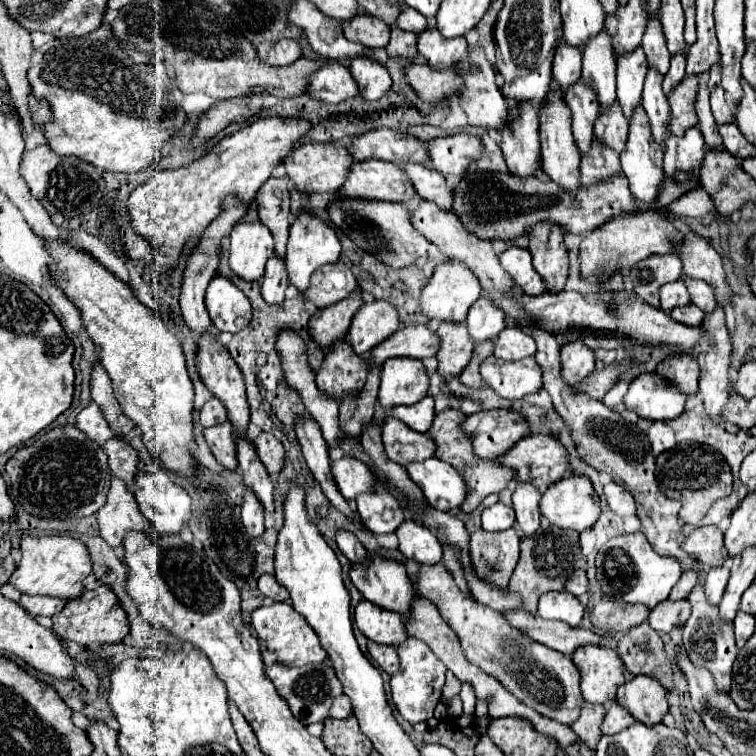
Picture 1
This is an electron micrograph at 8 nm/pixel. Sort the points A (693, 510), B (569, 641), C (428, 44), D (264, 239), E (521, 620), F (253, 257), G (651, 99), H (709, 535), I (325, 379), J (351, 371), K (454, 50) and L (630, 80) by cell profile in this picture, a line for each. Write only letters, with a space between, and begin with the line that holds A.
A
B E
C K
D F
G
H
I J
L

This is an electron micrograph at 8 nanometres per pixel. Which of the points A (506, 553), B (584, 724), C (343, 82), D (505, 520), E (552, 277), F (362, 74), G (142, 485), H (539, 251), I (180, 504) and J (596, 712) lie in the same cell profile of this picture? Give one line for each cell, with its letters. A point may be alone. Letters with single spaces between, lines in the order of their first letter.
A
B J
C
D
E H
F
G I

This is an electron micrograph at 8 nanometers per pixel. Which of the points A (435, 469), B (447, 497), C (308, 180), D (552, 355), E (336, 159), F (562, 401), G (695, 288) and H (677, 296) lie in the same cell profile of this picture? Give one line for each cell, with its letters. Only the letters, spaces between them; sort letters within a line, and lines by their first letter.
A B
C E
D F
G
H

